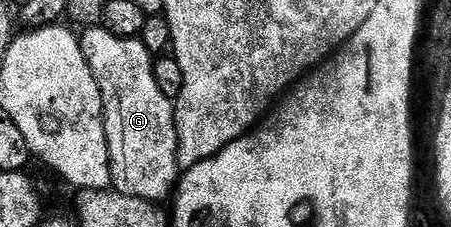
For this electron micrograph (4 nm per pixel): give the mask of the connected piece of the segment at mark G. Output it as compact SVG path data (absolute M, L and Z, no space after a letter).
M104 25L94 26L86 29L80 35L81 51L85 53L87 64L91 68L91 72L95 76L95 80L99 84L99 92L103 100L103 112L105 113L105 131L107 132L107 144L109 145L109 163L111 164L111 172L113 173L112 189L117 190L120 194L127 196L135 196L136 198L144 198L154 204L160 203L160 198L165 193L170 193L171 187L174 187L179 180L179 167L177 164L177 134L176 134L176 116L174 114L174 99L168 98L163 92L163 88L159 88L159 84L155 78L153 71L154 55L149 55L149 50L140 42L140 37L121 38L118 34L113 34L110 30L105 29Z

